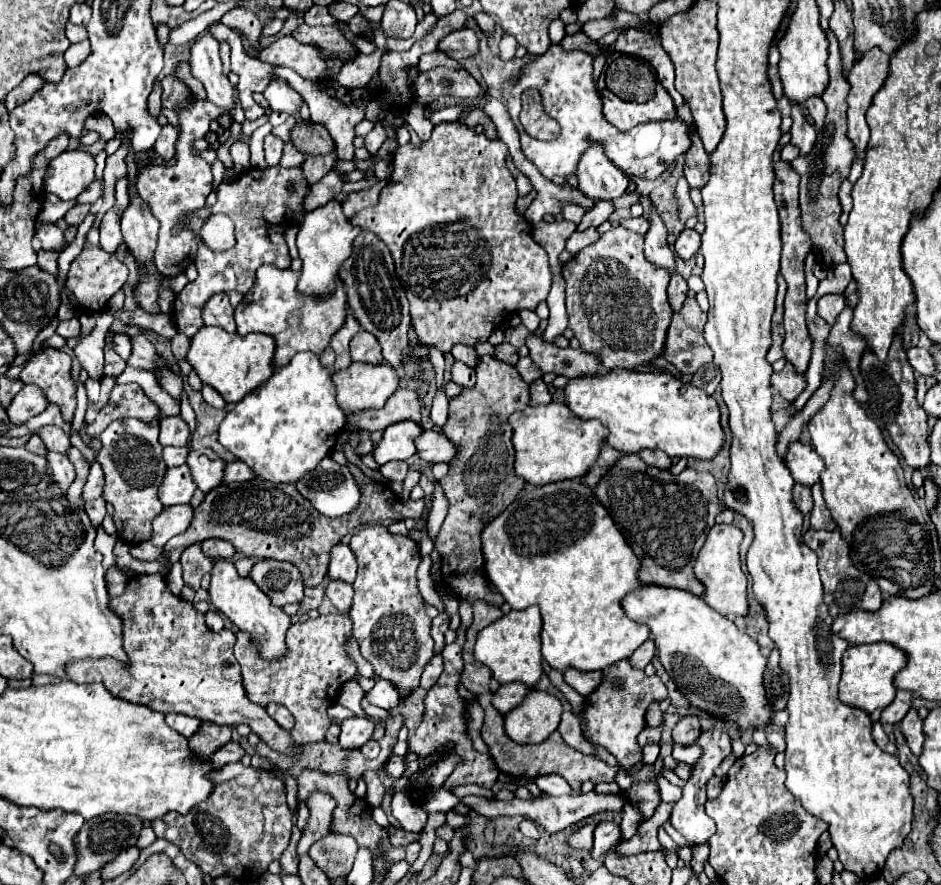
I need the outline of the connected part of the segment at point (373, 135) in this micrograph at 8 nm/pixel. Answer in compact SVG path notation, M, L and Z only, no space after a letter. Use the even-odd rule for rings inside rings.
M375 123L373 131L365 137L365 149L367 149L369 153L377 153L379 147L385 143L385 139L387 139L387 135L385 135L383 125L381 125L381 123Z

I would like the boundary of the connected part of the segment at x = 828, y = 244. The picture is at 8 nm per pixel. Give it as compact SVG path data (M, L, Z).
M827 31L829 39L829 87L823 93L823 101L827 105L827 117L823 129L817 133L817 145L815 149L805 155L797 157L791 161L793 169L799 173L799 207L801 207L801 219L803 219L803 229L813 241L813 251L817 255L819 263L827 265L839 265L845 263L845 251L843 251L843 227L839 223L841 215L841 205L837 199L837 191L843 179L849 177L849 169L853 163L853 145L847 139L847 95L849 95L849 81L843 75L843 65L841 65L841 53L837 45L837 37L833 37L833 31Z

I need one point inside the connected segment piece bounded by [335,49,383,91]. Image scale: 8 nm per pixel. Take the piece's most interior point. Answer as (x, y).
(357, 73)

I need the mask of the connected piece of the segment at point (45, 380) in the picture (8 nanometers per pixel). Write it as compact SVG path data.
M47 347L33 355L21 371L23 383L33 383L41 389L47 403L61 407L65 421L73 421L75 415L75 383L71 379L71 357L59 349Z

